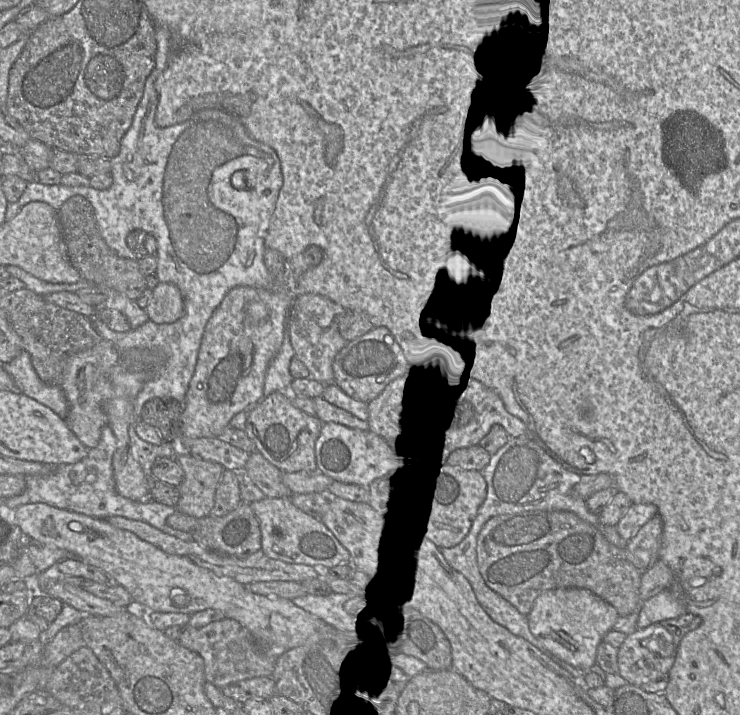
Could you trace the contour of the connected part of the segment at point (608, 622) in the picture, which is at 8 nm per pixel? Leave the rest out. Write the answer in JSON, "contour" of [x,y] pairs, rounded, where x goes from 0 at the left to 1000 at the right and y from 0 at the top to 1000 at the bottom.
{"contour":[[[754,822],[731,829],[712,860],[719,888],[758,926],[789,940],[805,929],[808,902],[836,864],[830,848],[788,822]]]}

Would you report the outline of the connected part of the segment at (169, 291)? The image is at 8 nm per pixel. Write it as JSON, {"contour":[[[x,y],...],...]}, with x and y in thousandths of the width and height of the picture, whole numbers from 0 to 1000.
{"contour":[[[215,394],[196,434],[201,448],[208,452],[238,450],[249,438],[249,421],[242,403],[234,396]]]}

